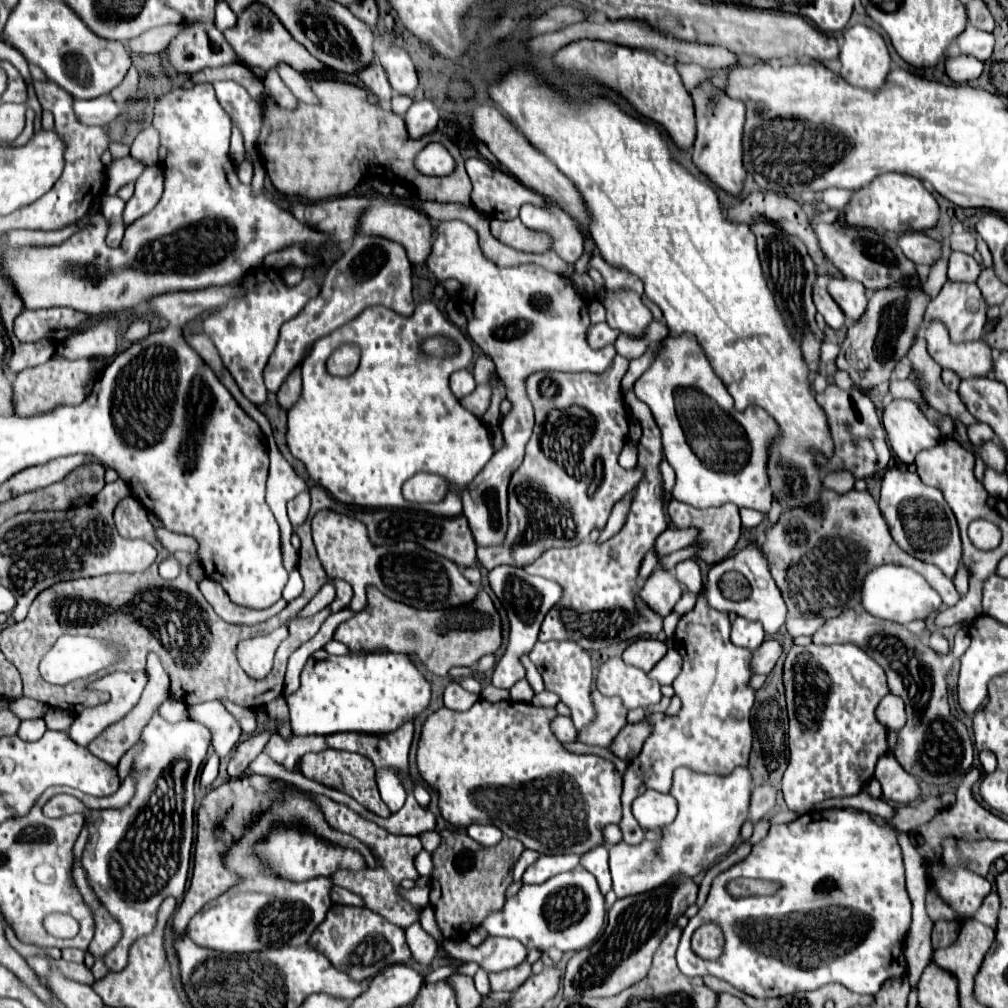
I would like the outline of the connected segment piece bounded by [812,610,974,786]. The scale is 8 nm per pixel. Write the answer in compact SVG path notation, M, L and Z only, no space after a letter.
M844 610L840 616L826 620L818 632L812 636L814 644L844 644L852 642L858 644L872 660L876 660L886 676L890 692L896 696L902 696L906 704L908 722L902 730L896 730L898 744L894 746L892 754L902 764L906 772L916 776L922 782L928 784L946 784L954 776L966 774L966 770L972 766L974 746L970 740L970 734L966 726L956 720L950 714L948 706L948 684L946 674L950 672L956 658L960 658L966 648L970 646L968 632L960 630L954 640L952 654L938 656L934 650L930 650L922 640L908 632L898 622L888 622L882 618L870 616L866 610Z

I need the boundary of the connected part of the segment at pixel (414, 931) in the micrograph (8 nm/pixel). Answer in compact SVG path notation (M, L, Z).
M414 922L410 928L406 928L406 942L412 950L412 958L420 964L422 974L426 978L430 972L430 964L432 964L436 950L438 950L436 940L420 926L420 922Z

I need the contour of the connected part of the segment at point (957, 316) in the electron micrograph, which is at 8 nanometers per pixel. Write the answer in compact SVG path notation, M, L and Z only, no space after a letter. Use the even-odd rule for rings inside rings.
M946 282L940 290L940 294L936 296L936 300L932 298L928 308L926 308L926 316L924 322L942 322L948 328L950 340L954 342L968 342L968 340L980 340L980 334L984 330L986 324L986 310L988 304L984 302L980 290L976 284L954 284L954 282Z

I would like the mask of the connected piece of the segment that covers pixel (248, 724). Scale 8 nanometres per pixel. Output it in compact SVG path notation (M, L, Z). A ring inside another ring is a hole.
M224 700L224 704L226 704L226 708L234 714L234 716L238 716L240 718L240 724L242 724L242 730L244 730L244 734L246 736L252 736L254 732L256 732L256 720L254 720L254 716L252 716L252 710L246 710L246 708L238 708L238 706L232 706L230 702L226 702Z

